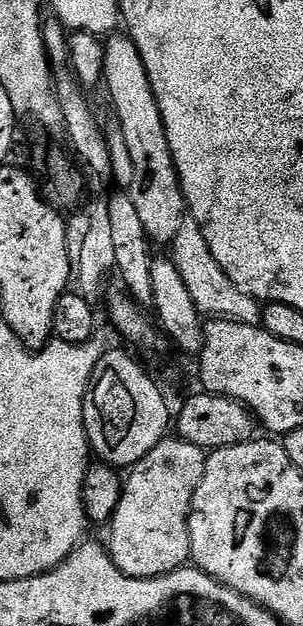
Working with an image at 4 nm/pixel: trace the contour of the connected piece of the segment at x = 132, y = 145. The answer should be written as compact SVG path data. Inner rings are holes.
M114 35L105 42L102 78L110 92L114 113L118 116L117 128L121 129L125 146L132 155L133 182L128 190L132 204L139 212L140 220L149 240L155 246L169 246L176 239L183 220L188 217L186 200L180 187L176 163L168 147L168 135L164 131L164 119L160 115L160 103L152 91L144 59L129 36ZM111 40L111 41L110 41ZM110 41L110 42L109 42ZM158 244L158 245L157 245Z

